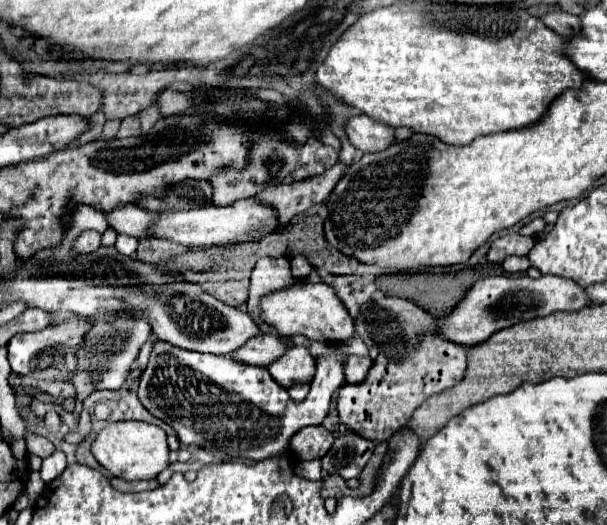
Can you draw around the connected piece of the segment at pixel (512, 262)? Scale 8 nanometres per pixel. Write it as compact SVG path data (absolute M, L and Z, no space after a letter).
M509 256L503 262L503 268L507 272L525 272L531 266L531 262L527 258L517 258L517 256Z

